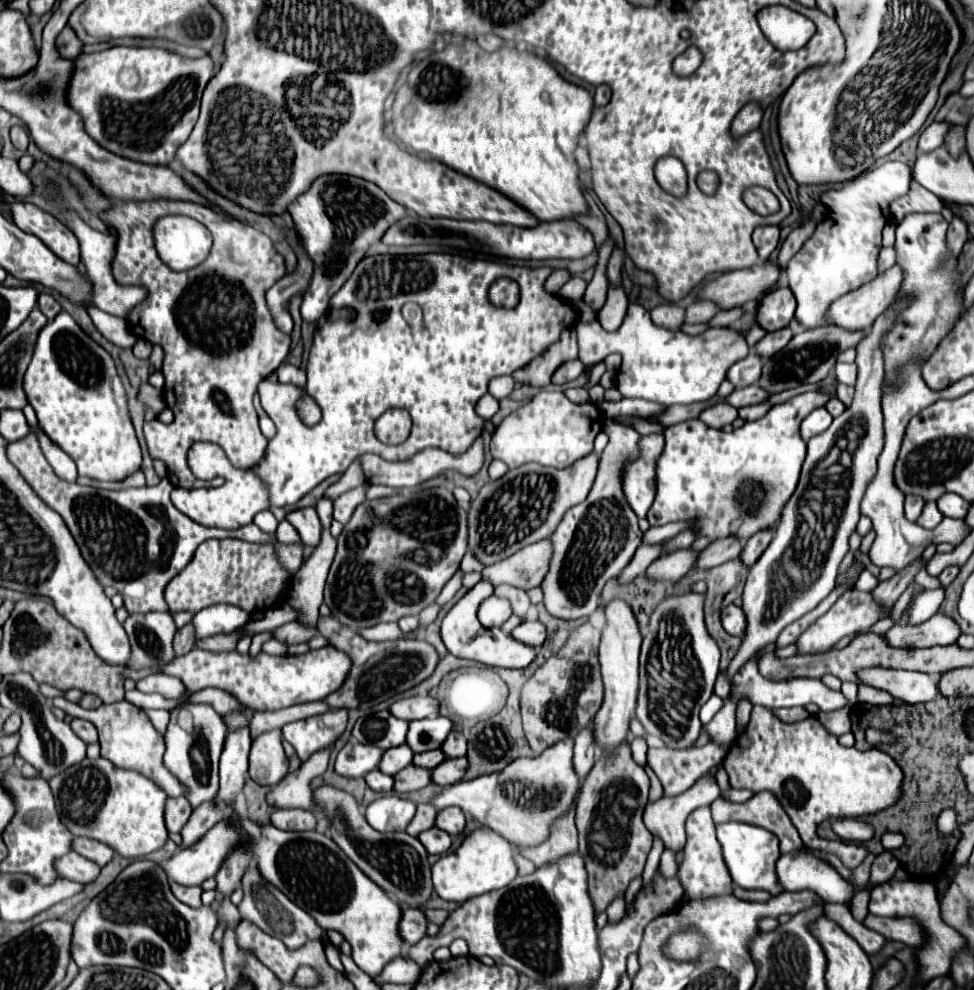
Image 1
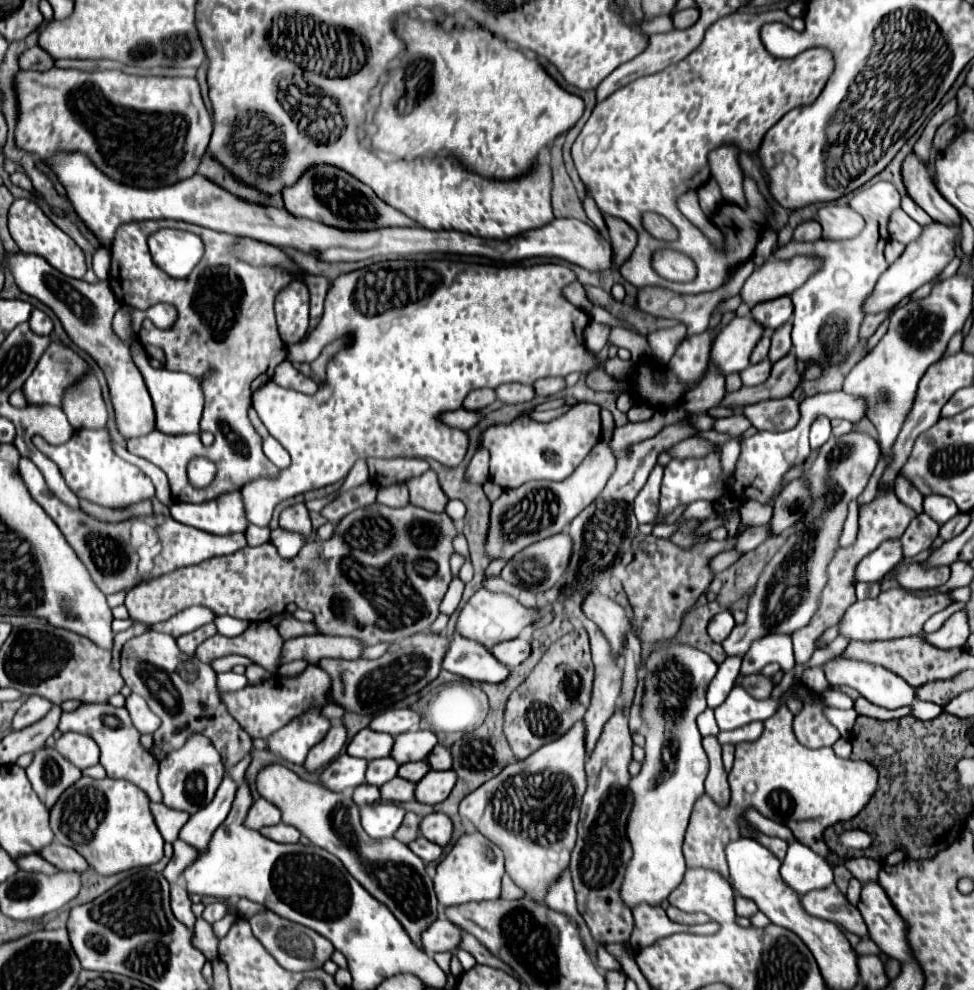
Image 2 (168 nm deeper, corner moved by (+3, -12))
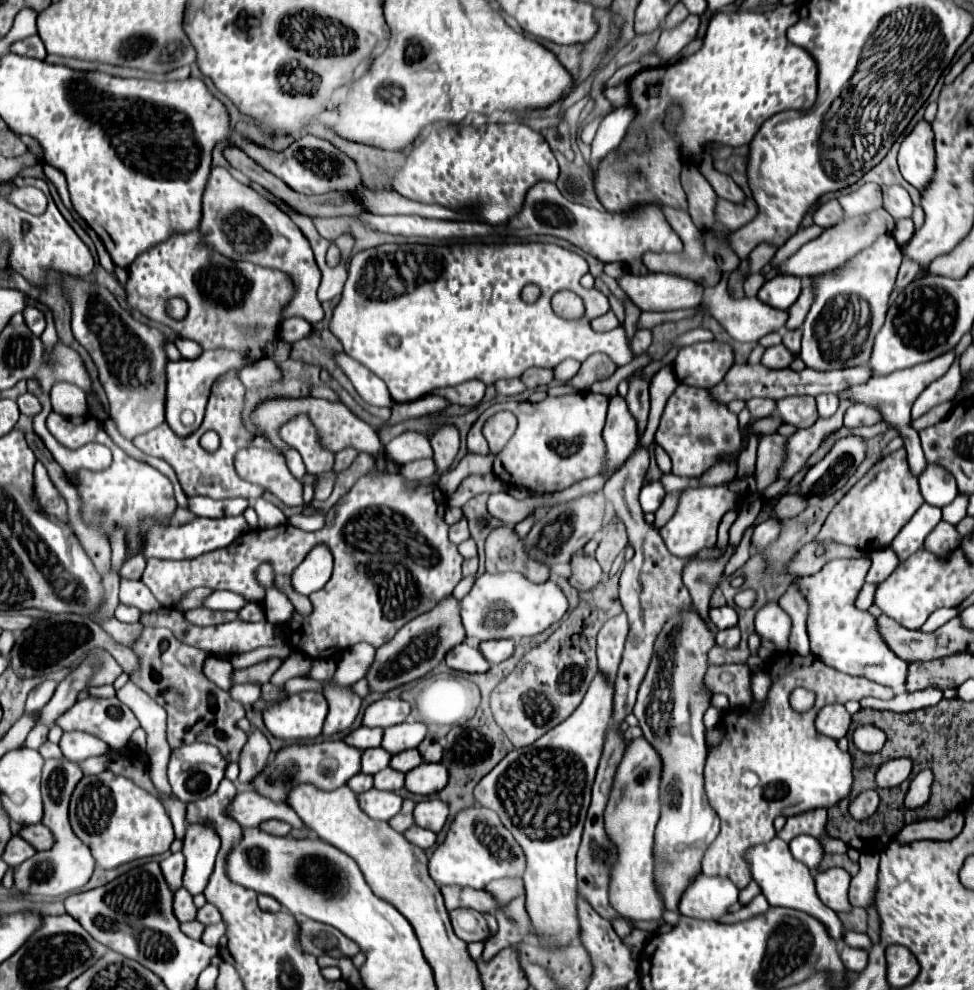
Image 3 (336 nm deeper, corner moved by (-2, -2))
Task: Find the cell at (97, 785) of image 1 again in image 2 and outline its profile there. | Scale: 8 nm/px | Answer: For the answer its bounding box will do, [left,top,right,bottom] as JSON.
[51,776,165,876]

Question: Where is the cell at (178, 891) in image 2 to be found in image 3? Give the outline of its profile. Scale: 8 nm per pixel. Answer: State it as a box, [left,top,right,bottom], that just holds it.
[174,888,196,922]

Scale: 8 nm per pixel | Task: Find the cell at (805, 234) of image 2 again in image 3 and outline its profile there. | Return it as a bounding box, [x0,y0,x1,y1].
[814,200,844,228]

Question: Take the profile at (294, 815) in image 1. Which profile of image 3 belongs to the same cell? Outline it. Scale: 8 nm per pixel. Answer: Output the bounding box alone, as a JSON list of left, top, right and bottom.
[258,820,290,836]

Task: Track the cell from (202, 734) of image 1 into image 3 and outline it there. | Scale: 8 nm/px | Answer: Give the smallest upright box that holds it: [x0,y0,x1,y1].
[168,742,226,804]

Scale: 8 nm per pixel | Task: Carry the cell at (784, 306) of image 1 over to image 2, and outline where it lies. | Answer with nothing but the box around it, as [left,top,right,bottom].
[751,296,793,330]

